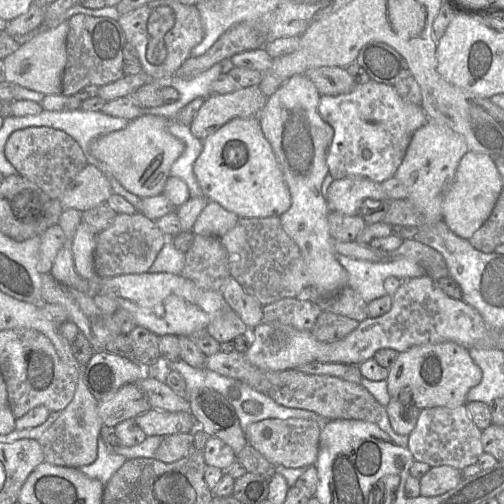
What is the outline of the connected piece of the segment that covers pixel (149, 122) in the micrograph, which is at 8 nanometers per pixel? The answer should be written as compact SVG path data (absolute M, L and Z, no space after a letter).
M142 115L130 120L124 129L92 140L89 147L90 152L97 160L103 162L108 167L113 177L130 193L141 199L161 195L166 181L170 177L170 169L173 163L184 151L183 142L168 131L170 121L162 116Z

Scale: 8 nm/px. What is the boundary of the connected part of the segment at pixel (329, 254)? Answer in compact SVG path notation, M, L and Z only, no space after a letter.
M294 75L268 98L259 116L264 137L271 145L291 195L291 206L280 216L280 222L287 235L299 247L310 275L310 283L319 293L319 300L336 294L348 285L348 274L337 260L335 239L329 232L330 210L322 194L322 183L329 173L326 153L334 130L318 112L320 97L317 88L306 75Z

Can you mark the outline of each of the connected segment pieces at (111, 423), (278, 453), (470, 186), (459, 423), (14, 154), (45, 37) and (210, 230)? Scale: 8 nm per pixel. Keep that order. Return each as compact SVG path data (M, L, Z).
M136 383L122 386L107 400L98 403L98 414L103 427L115 427L125 420L135 419L150 409L145 393Z
M265 419L255 422L244 432L247 443L261 453L271 464L286 468L315 466L319 452L321 428L309 419Z
M469 150L461 158L454 180L444 196L442 220L457 236L469 240L490 217L502 187L494 160L486 154Z
M466 405L426 408L421 410L416 426L409 435L408 449L415 461L426 463L430 468L450 466L462 471L477 463L484 452L481 434L482 431L469 416Z
M50 127L14 131L5 143L4 155L18 174L35 183L53 201L59 200L75 176L88 165L79 144L65 132Z
M68 21L48 29L28 42L20 45L18 50L3 59L4 79L23 88L46 95L59 95L66 65L66 39L69 30Z
M209 201L198 216L192 231L195 235L221 238L236 225L238 220L239 216L235 213L226 210L217 202Z

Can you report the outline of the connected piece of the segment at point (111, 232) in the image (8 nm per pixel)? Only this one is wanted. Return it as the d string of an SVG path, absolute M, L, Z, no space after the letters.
M140 212L134 214L118 213L113 223L105 230L99 232L96 237L96 247L94 251L94 267L97 276L107 278L123 274L139 274L149 271L157 255L169 240L157 227L155 221L145 217Z

